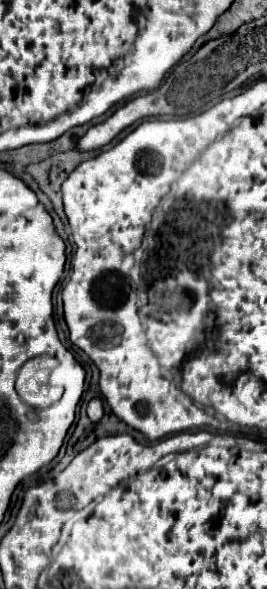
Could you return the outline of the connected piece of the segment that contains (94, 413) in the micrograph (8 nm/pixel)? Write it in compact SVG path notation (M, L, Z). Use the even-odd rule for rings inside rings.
M92 399L90 403L88 403L88 407L86 407L86 411L88 411L88 417L90 417L90 421L100 421L102 419L102 415L104 415L104 409L102 409L102 399Z

